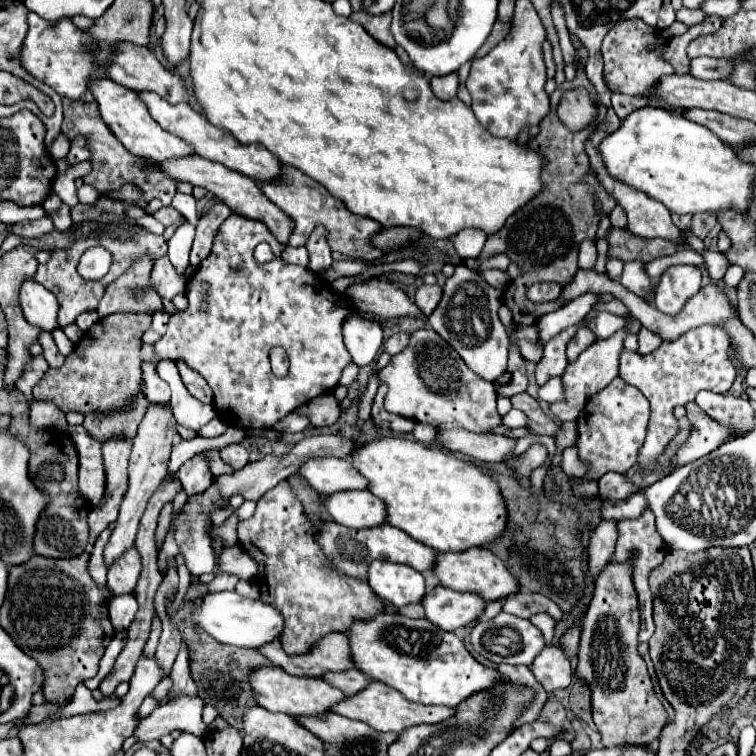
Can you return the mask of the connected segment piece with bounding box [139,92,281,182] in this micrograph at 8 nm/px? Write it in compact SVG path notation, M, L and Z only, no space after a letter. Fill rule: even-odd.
M139 92L139 98L147 104L151 116L155 122L159 122L159 126L175 136L179 136L181 140L189 142L195 152L211 162L219 162L231 170L237 170L239 174L245 174L253 180L259 182L269 182L269 180L279 180L281 178L281 162L277 156L273 156L265 146L261 144L241 144L237 138L233 138L229 132L225 134L225 130L213 126L203 114L195 112L189 104L169 104L165 98L161 98L155 92ZM227 140L227 142L225 142Z

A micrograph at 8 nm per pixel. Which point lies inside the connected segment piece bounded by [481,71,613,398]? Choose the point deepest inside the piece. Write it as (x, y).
(543, 237)

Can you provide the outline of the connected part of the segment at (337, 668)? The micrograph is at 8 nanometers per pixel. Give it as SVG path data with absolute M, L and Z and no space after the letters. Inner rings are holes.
M327 634L321 644L305 656L287 656L279 642L259 648L259 652L293 676L323 678L327 672L345 672L353 668L353 660L349 656L349 638L343 634Z

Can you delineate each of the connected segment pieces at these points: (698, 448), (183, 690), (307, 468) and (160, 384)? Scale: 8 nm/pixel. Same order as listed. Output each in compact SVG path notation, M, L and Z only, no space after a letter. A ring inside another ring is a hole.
M695 402L687 404L687 416L693 422L693 432L691 438L687 440L687 444L683 448L679 448L677 452L677 466L683 466L687 462L693 462L709 452L713 452L715 448L719 448L719 444L725 442L727 436L731 436L731 430L721 426L719 422L715 422L713 418L709 418Z
M181 644L181 650L179 650L177 660L173 664L171 680L173 680L173 690L169 692L171 698L175 698L179 694L189 694L189 696L197 694L197 686L195 686L191 672L189 672L189 650L185 644Z
M311 458L303 464L301 474L319 494L367 490L369 486L347 458Z
M143 362L141 370L143 370L143 380L145 380L145 398L153 404L169 404L171 400L169 384L157 376L155 366L149 362Z

